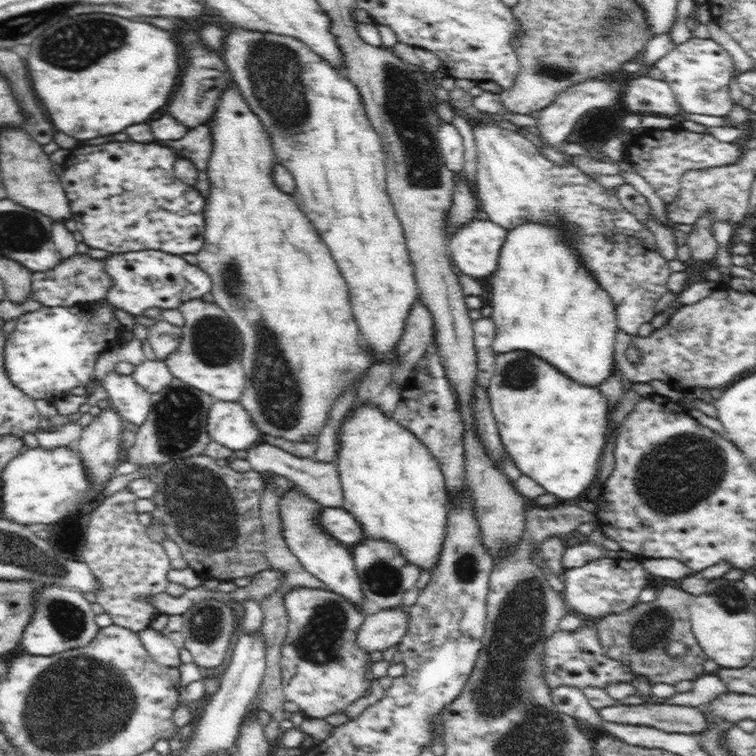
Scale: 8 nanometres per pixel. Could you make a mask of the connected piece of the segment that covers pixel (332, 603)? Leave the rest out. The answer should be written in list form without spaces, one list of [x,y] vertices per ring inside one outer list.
[[[292,587],[282,601],[287,614],[287,633],[281,644],[279,663],[286,700],[296,702],[307,716],[323,719],[368,696],[372,684],[368,679],[371,652],[356,641],[367,614],[330,590]]]

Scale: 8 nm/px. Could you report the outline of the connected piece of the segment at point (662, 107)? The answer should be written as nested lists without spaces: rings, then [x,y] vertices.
[[[647,76],[630,78],[624,83],[622,100],[632,112],[642,116],[654,114],[679,119],[682,113],[670,85],[664,80]]]

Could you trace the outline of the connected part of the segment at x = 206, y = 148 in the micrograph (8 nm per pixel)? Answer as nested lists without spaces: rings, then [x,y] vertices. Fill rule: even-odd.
[[[206,123],[189,129],[180,140],[166,140],[163,144],[168,145],[178,155],[191,160],[199,172],[207,167],[212,139]]]

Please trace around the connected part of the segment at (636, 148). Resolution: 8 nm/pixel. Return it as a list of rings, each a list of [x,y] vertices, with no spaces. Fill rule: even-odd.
[[[678,127],[642,128],[638,134],[627,138],[624,161],[643,176],[655,190],[656,196],[668,205],[680,198],[680,177],[685,170],[736,164],[742,158],[742,143],[743,141],[721,142],[708,133],[690,132]]]

